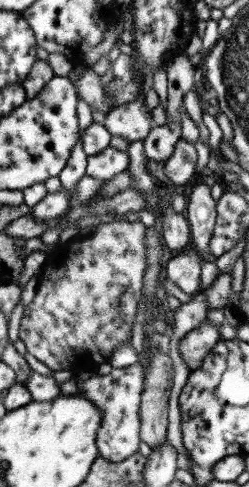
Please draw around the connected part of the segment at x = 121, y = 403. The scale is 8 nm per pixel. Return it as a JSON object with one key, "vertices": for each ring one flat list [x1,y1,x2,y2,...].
{"vertices":[[136,362,127,368,113,368,109,374,95,375,86,380,79,380,75,372,67,375,74,378,81,395,97,402,101,408,102,423,97,433,98,452,107,460,120,463,140,451,141,438,141,401,145,390,144,367]]}

